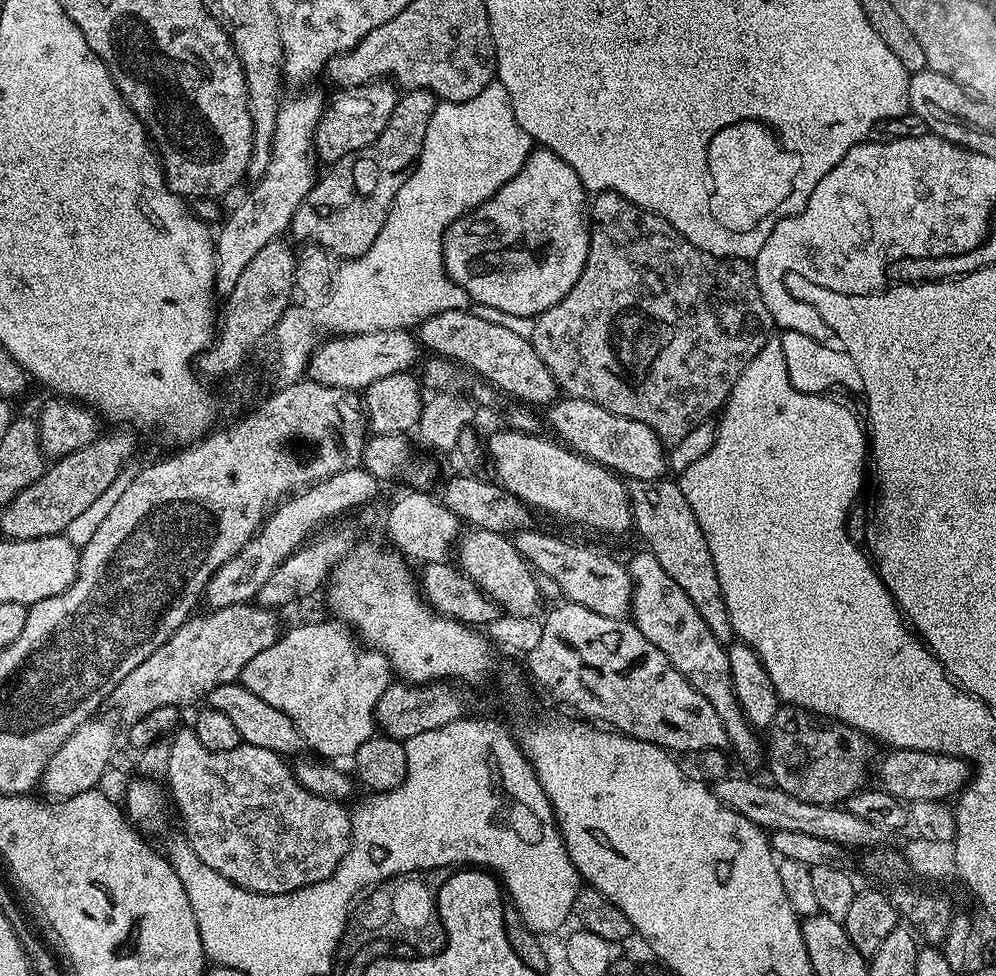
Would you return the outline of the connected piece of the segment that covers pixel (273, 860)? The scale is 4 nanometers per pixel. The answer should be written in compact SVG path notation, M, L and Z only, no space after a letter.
M191 727L182 729L176 737L172 736L170 740L166 788L171 799L172 796L176 799L176 812L180 815L181 826L184 827L181 828L182 835L190 842L194 854L198 854L198 858L202 858L202 862L206 862L206 866L210 866L210 870L218 870L218 874L222 874L222 878L243 888L248 888L251 892L264 892L268 896L286 894L324 880L340 865L352 841L352 818L349 809L347 807L344 809L345 805L341 801L327 800L324 796L319 796L304 788L296 781L295 771L289 765L287 768L284 763L286 763L285 757L279 753L262 750L258 746L250 746L243 742L234 750L211 752L206 750L206 746L202 746L202 742L198 742L196 733Z

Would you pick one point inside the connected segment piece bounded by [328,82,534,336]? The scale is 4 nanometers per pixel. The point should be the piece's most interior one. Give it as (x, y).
(472, 148)

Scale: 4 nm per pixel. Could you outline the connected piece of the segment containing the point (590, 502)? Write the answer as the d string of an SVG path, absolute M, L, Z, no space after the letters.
M503 430L496 432L486 440L486 456L492 459L492 468L496 471L495 483L502 485L510 494L514 494L523 504L537 513L545 512L556 520L565 520L568 524L577 524L580 528L589 528L592 532L601 532L604 536L624 536L633 531L632 503L628 501L628 491L621 477L579 456L571 448L555 439L546 440L541 434Z

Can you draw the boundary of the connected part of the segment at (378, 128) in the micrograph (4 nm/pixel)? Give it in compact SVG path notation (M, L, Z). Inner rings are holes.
M381 78L372 81L371 84L359 84L353 88L342 88L335 93L337 96L327 101L324 115L321 116L316 127L316 154L321 161L335 162L341 160L346 154L351 152L361 152L363 148L369 148L386 130L386 122L390 122L390 114L394 114L394 106L398 99L398 88L395 83Z

